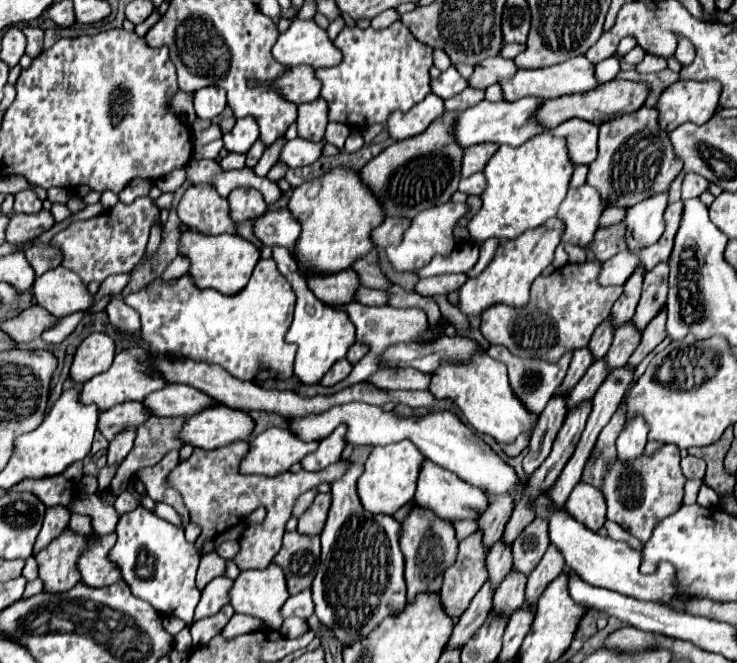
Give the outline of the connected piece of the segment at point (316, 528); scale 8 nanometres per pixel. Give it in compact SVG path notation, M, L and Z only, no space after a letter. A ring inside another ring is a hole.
M316 494L312 506L298 520L298 532L300 534L314 536L314 534L322 532L328 510L330 510L330 500L332 500L330 494Z

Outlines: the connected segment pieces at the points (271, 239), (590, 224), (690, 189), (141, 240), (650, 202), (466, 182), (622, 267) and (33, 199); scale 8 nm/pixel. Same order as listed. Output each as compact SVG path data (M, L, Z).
M278 208L278 210L268 210L260 218L254 220L254 236L264 244L264 246L284 246L294 254L296 240L300 236L300 224L298 220L290 214L288 208Z
M588 184L580 188L570 188L558 210L558 218L562 218L566 224L562 242L570 242L588 250L600 226L600 216L604 208L606 206L602 204L600 192L596 188Z
M686 174L684 182L682 182L682 200L698 198L706 190L708 190L706 178L700 178L698 174Z
M148 196L134 200L132 204L118 202L114 208L102 212L100 216L92 220L78 220L72 222L68 228L60 230L52 242L56 242L62 248L64 254L64 266L72 272L76 272L86 284L92 280L106 280L112 274L124 274L132 272L132 268L140 262L142 252L148 244L150 226L156 222L160 210L152 204Z
M668 192L664 194L652 194L652 198L646 198L642 202L638 202L636 206L628 208L628 214L626 214L626 240L628 240L628 248L632 252L640 252L642 248L654 244L660 234L664 232L664 210L668 206Z
M478 172L478 174L472 174L470 178L462 178L458 190L464 194L478 194L480 196L484 192L484 188L486 188L486 178L482 172Z
M624 250L602 264L602 272L598 280L602 286L624 286L624 282L632 276L638 264L640 264L638 256L632 254L630 250Z
M22 190L16 194L14 200L14 212L22 212L22 214L36 214L42 210L42 200L36 196L34 190Z

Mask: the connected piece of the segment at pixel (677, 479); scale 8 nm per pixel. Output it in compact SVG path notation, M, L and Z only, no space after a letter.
M666 444L652 456L642 454L636 462L614 460L602 478L600 490L608 504L608 520L626 528L644 544L652 536L654 526L662 518L678 512L678 508L682 506L684 484L686 478L680 470L680 452L676 450L676 446Z

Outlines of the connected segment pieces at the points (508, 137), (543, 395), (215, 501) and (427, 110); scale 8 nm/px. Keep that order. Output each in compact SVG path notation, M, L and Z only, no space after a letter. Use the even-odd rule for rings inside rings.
M522 98L522 100L516 100L516 102L482 100L476 106L458 114L456 126L454 126L456 140L462 144L462 148L482 144L482 142L508 144L508 146L516 148L516 146L524 144L526 140L530 140L532 136L536 136L538 132L544 130L540 124L536 124L536 118L534 118L534 112L542 106L542 102L544 102L544 98Z
M490 346L486 354L488 354L490 358L494 358L494 360L504 362L504 364L508 366L508 378L510 378L510 386L512 386L516 398L520 398L520 402L524 402L536 416L540 416L542 410L544 410L544 406L546 406L548 400L552 398L552 394L560 388L560 382L562 382L564 376L566 376L566 370L568 370L568 364L570 364L574 352L564 354L558 362L540 362L538 358L536 358L536 360L516 358L516 356L510 354L510 350L504 348L504 346Z
M232 442L228 446L216 448L216 450L194 450L192 456L186 462L180 462L174 472L170 474L170 484L182 494L184 504L190 510L190 520L196 522L202 528L200 538L196 540L196 546L200 550L202 542L216 538L228 528L234 528L236 524L242 524L256 508L266 506L268 514L262 524L256 526L256 558L254 566L238 566L240 570L262 570L266 568L274 554L282 546L282 536L284 536L284 526L286 520L292 516L292 506L296 498L306 492L316 488L322 482L334 482L344 474L348 468L348 462L336 462L320 472L284 472L276 478L264 478L264 476L242 476L238 474L240 460L248 452L248 442Z
M428 94L420 104L412 106L408 112L394 110L388 116L388 134L392 140L406 140L416 134L422 134L432 120L444 114L444 100L438 98L436 94Z

